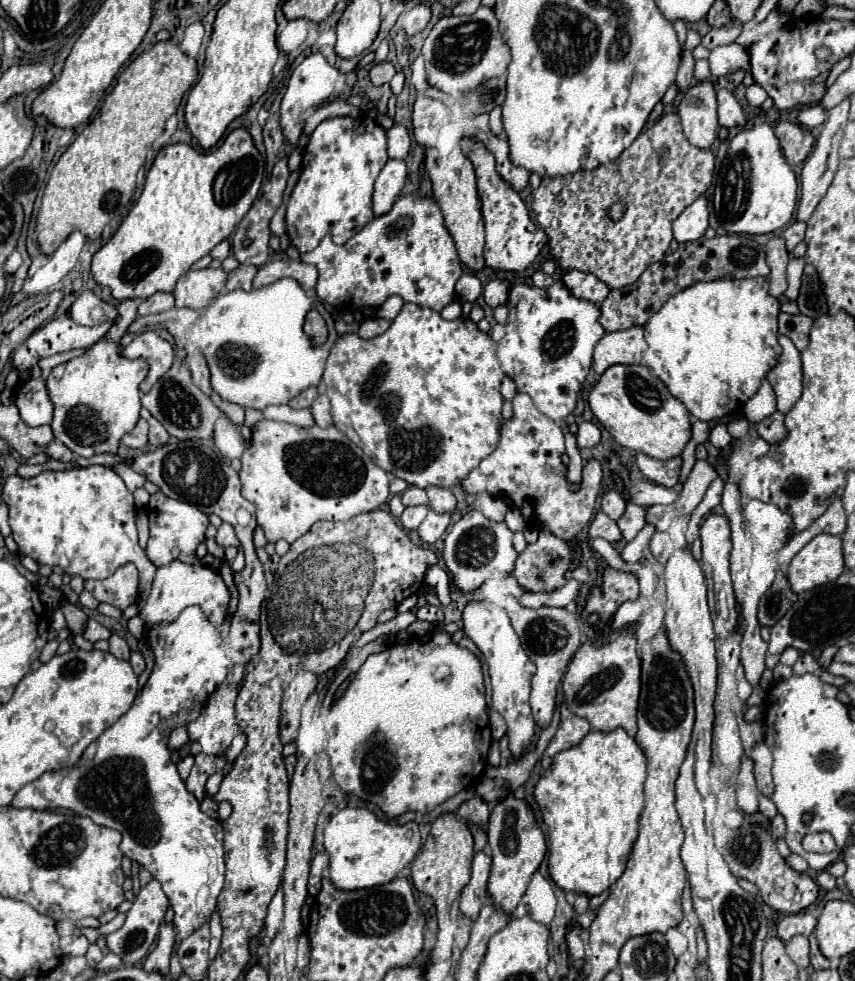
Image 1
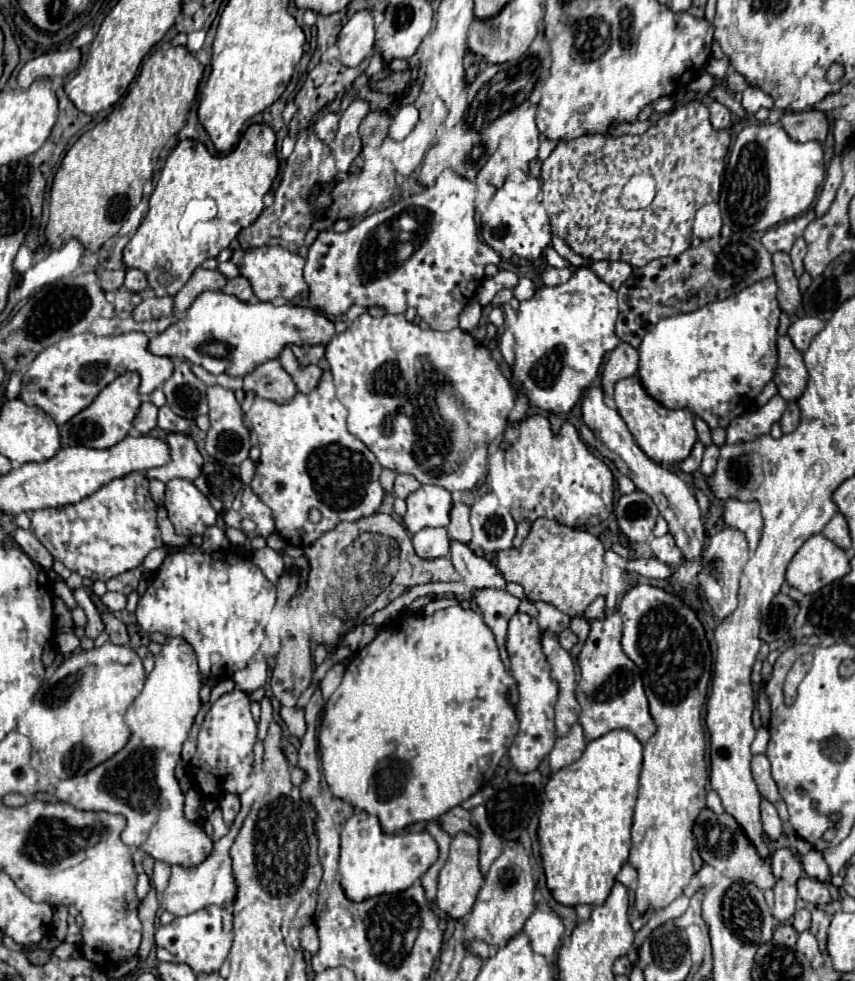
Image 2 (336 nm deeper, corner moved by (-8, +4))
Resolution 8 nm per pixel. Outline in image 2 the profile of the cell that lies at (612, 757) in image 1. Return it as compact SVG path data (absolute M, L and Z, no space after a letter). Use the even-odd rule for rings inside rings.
M614 730L598 740L588 742L584 754L574 764L554 772L546 784L548 804L540 810L540 852L546 872L546 884L556 902L566 906L602 904L614 882L616 874L628 860L630 852L630 826L638 794L638 776L642 770L642 742L626 730Z

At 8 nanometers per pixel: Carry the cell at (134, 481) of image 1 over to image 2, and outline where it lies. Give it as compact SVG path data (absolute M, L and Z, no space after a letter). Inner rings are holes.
M168 434L164 440L170 448L170 462L160 468L146 470L146 478L160 480L164 484L174 478L194 480L204 464L204 458L200 456L194 440L186 434Z

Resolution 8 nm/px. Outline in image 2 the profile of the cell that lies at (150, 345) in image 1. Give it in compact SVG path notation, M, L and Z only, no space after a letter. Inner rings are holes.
M86 332L68 336L34 358L22 378L20 398L30 406L42 408L58 426L84 410L106 384L128 370L140 374L140 394L148 398L174 372L174 362L166 356L154 356L148 344L150 338L144 332L128 332L120 336L94 336Z

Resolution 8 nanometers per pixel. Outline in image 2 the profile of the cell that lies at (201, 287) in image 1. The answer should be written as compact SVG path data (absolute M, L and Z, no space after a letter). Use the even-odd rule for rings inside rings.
M196 268L192 278L186 282L186 286L174 296L174 312L184 314L186 308L206 290L222 290L226 286L226 276L218 270L206 270L206 268Z

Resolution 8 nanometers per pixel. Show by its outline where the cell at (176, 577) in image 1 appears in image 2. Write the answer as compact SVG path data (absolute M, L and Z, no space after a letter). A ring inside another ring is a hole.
M174 552L168 554L154 582L148 586L146 594L140 598L136 608L136 622L141 631L147 634L160 632L164 636L182 636L186 638L198 656L200 672L204 678L230 678L236 670L244 668L250 658L256 654L260 642L264 640L266 614L276 602L276 586L266 580L262 570L244 554L232 552L232 562L228 554L214 552Z

